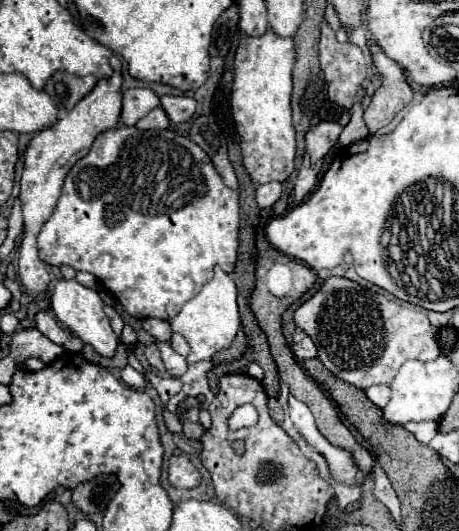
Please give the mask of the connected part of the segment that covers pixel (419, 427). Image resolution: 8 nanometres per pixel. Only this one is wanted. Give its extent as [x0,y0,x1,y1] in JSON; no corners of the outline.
[404,420,440,444]

